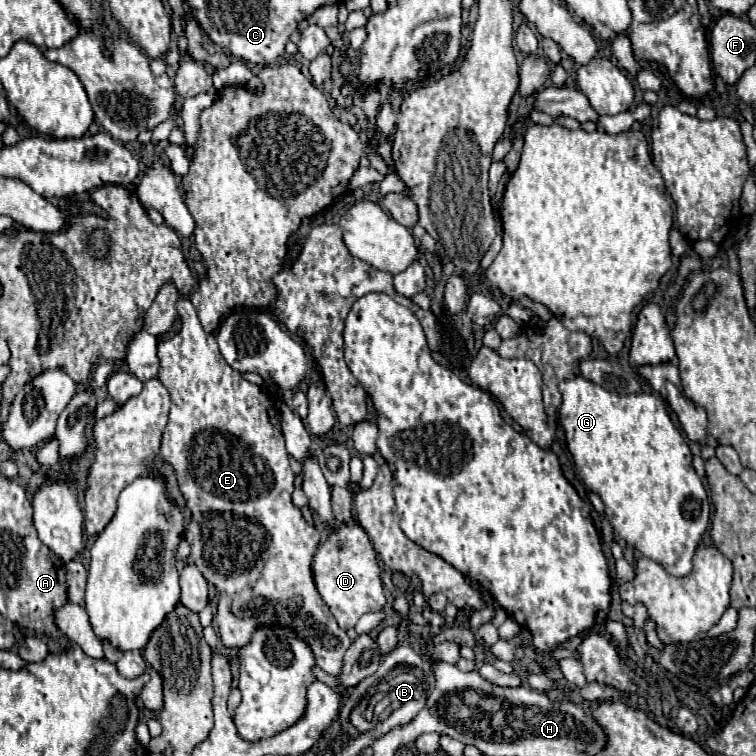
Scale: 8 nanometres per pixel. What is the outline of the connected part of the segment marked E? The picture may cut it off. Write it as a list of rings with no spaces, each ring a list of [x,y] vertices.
[[[188,298],[176,304],[182,330],[158,344],[160,372],[158,380],[170,394],[170,420],[164,428],[160,458],[168,462],[178,478],[180,492],[186,500],[190,520],[184,540],[190,544],[190,560],[202,576],[218,590],[218,608],[214,622],[226,648],[244,648],[250,644],[256,628],[290,628],[304,640],[316,664],[336,676],[342,666],[344,652],[352,646],[350,636],[336,624],[334,616],[322,602],[312,580],[312,556],[320,542],[320,530],[302,518],[300,508],[292,504],[294,474],[290,470],[284,436],[280,432],[280,416],[268,396],[246,382],[240,372],[228,368],[216,346],[214,334],[206,334],[200,326],[196,310]]]

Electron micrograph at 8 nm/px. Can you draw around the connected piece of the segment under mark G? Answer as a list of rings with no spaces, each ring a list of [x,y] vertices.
[[[576,376],[574,380],[564,380],[560,384],[560,392],[562,392],[562,406],[560,406],[560,424],[566,432],[566,446],[574,458],[574,464],[576,464],[576,472],[578,476],[582,478],[582,482],[602,498],[604,502],[604,514],[606,518],[610,518],[610,524],[614,528],[614,534],[624,538],[628,544],[632,544],[636,550],[640,550],[646,558],[658,562],[668,574],[672,576],[686,576],[690,570],[692,570],[692,556],[708,528],[708,522],[710,522],[710,504],[708,504],[708,498],[706,498],[706,490],[702,486],[702,480],[696,476],[694,472],[694,466],[692,466],[692,454],[690,454],[690,448],[688,444],[684,442],[682,434],[676,430],[676,426],[672,424],[670,416],[668,416],[668,410],[666,410],[666,404],[662,398],[654,396],[654,394],[626,394],[626,396],[620,396],[620,394],[614,394],[614,392],[608,392],[604,390],[602,386],[598,384],[592,384],[590,380],[584,380],[582,376]]]

